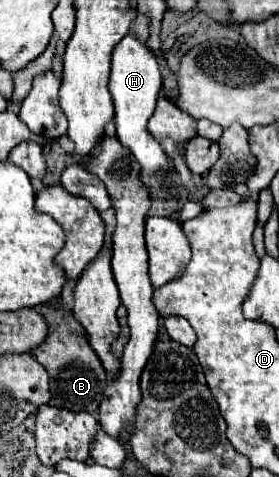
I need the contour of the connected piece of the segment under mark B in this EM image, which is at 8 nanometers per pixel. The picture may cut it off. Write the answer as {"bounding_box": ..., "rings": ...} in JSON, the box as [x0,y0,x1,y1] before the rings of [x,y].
{"bounding_box":[31,304,107,414],"rings":[[[53,304],[41,306],[41,316],[47,322],[47,338],[43,344],[31,350],[35,360],[47,370],[51,378],[51,404],[71,412],[89,412],[95,414],[103,392],[107,386],[107,372],[101,366],[97,354],[89,346],[81,324],[65,308],[55,308]]]}

